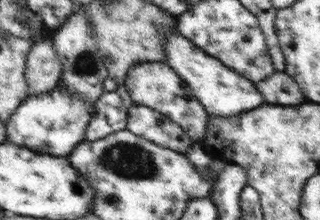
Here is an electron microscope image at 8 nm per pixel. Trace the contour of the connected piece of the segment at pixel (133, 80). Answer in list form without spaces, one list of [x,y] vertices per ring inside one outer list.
[[[141,62],[128,70],[124,82],[134,104],[146,106],[165,114],[179,124],[190,138],[201,143],[208,129],[209,115],[202,102],[193,94],[192,88],[166,62]]]

